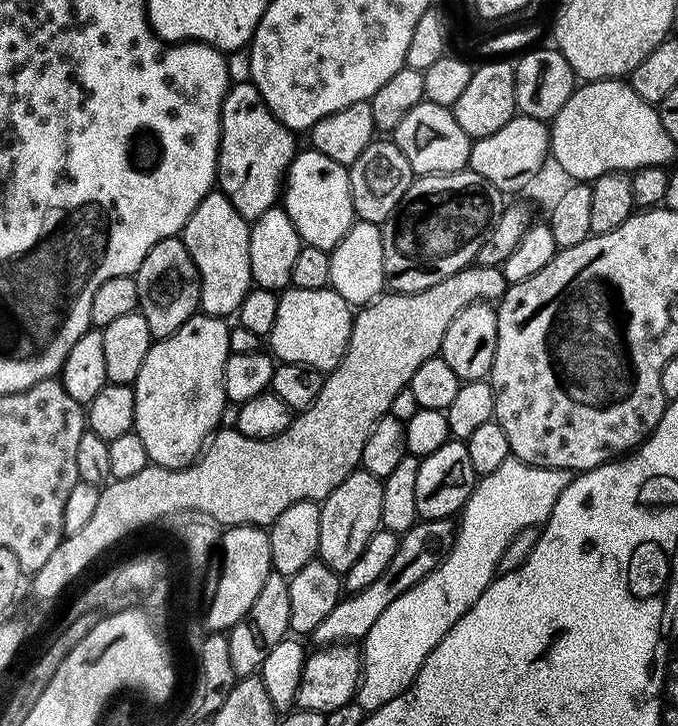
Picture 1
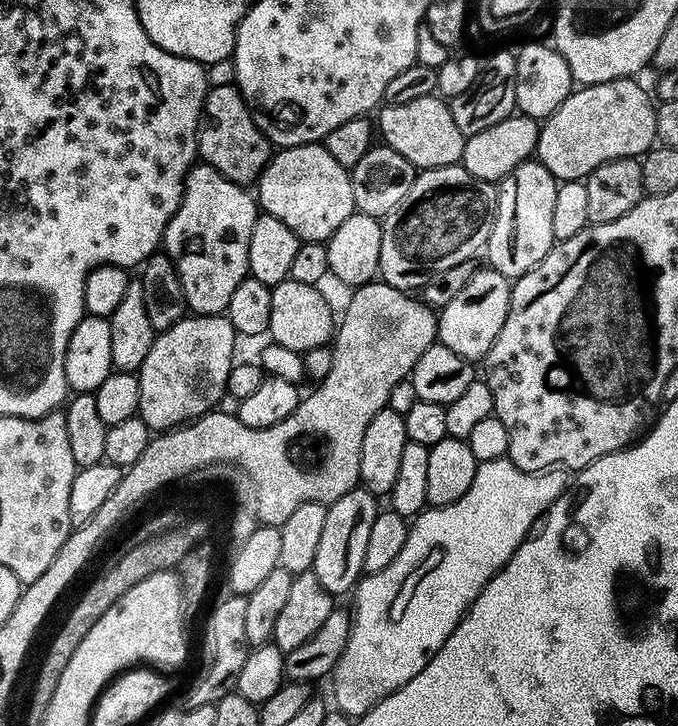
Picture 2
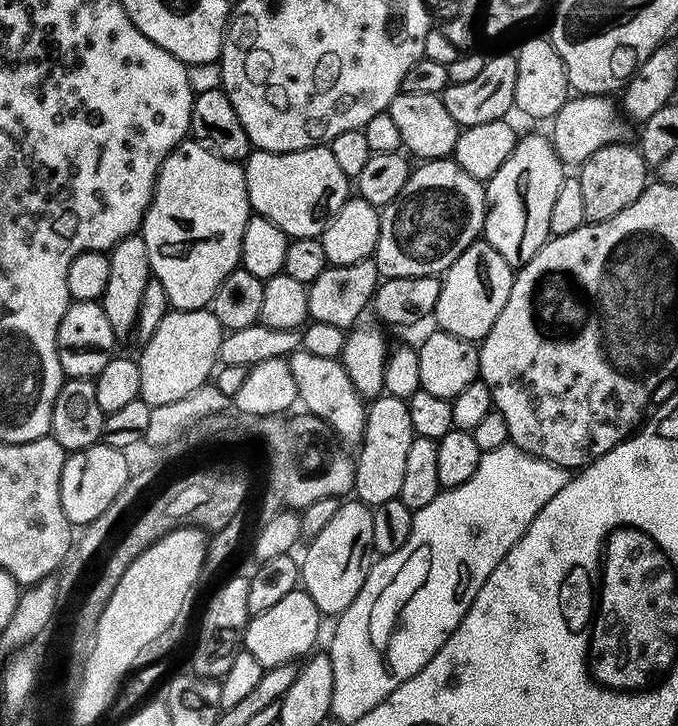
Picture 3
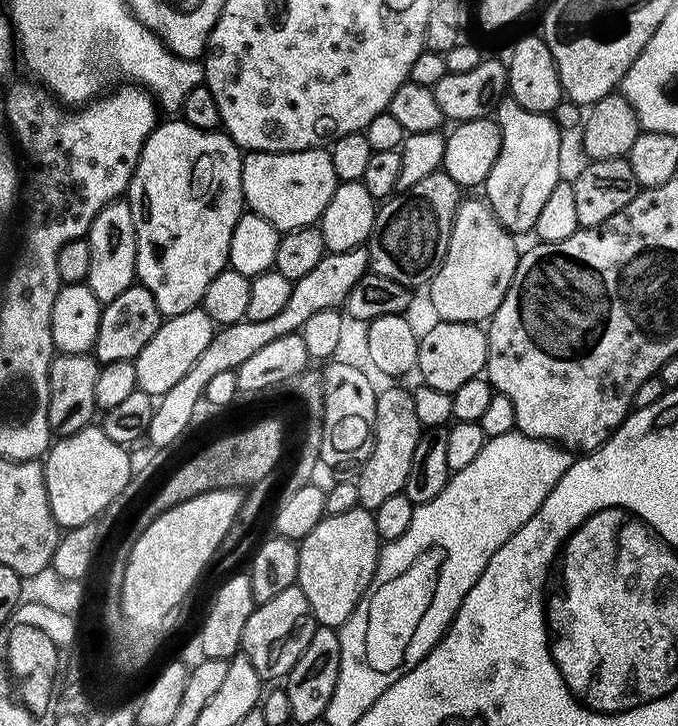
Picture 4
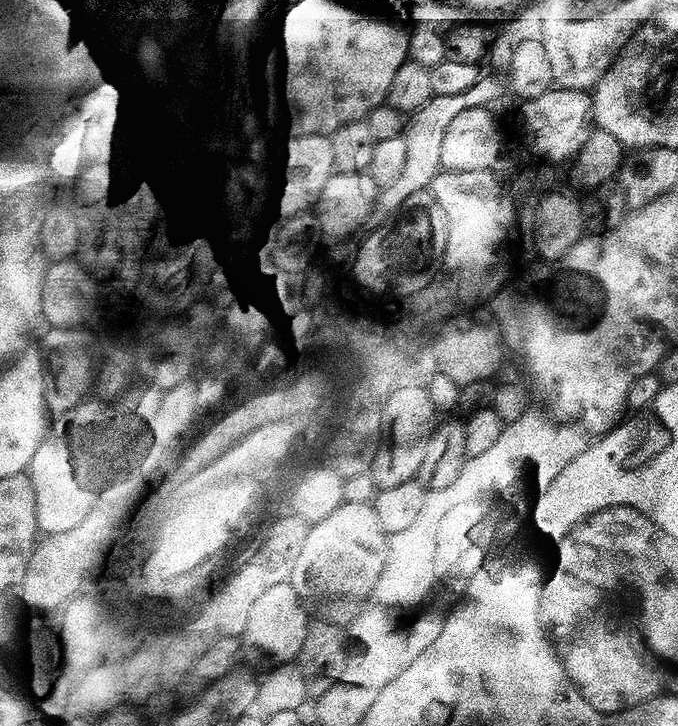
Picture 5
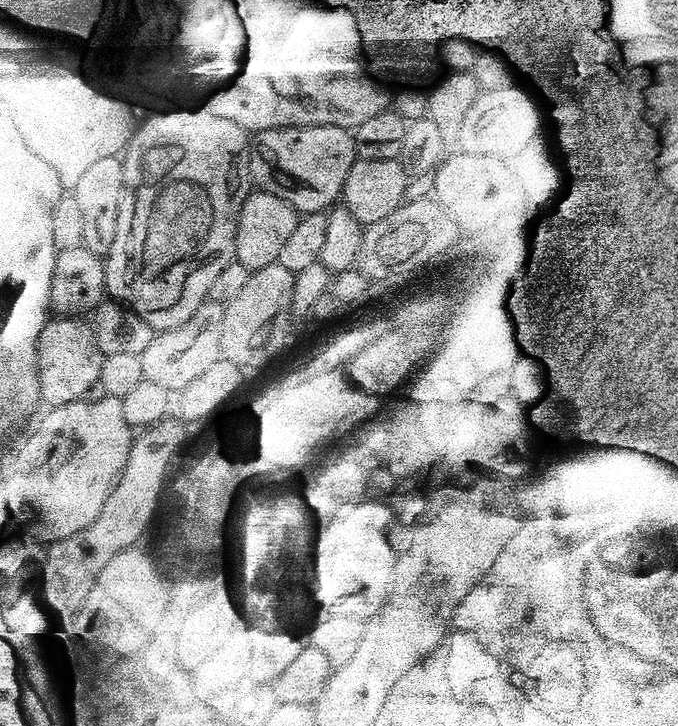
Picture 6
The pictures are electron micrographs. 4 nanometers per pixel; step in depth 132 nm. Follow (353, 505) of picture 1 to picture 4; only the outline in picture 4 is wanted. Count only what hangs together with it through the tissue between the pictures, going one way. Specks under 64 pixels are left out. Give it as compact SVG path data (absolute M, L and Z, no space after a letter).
M357 506L354 510L346 510L346 514L325 515L324 519L310 530L310 534L299 541L300 565L298 586L302 594L306 594L306 602L310 602L312 616L317 625L339 630L350 618L350 614L358 606L365 590L370 586L372 575L376 569L376 559L380 557L382 541L376 529L375 515L367 508Z

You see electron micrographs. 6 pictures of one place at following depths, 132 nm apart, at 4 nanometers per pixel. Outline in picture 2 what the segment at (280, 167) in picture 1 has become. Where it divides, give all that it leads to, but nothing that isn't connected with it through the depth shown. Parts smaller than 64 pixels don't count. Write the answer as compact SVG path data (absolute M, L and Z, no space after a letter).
M235 84L209 87L204 99L203 124L198 132L198 156L230 182L252 186L274 155L274 146L254 122L252 112Z

